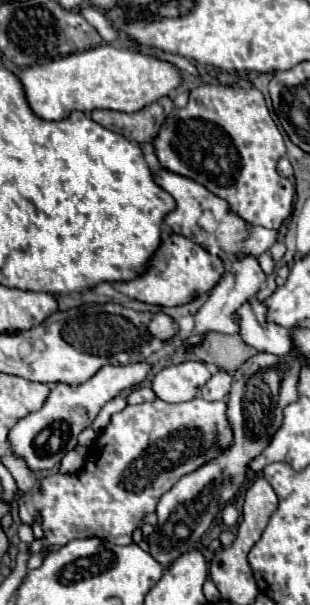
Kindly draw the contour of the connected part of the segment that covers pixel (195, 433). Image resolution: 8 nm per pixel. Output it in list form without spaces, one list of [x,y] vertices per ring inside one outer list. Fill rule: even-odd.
[[[201,397],[183,403],[165,403],[155,399],[151,403],[125,407],[121,413],[115,413],[107,425],[107,429],[95,439],[93,447],[87,453],[85,465],[71,475],[49,475],[41,479],[41,489],[33,495],[21,497],[19,501],[19,517],[27,523],[27,505],[35,511],[41,511],[43,521],[43,537],[35,539],[29,545],[29,553],[39,553],[43,549],[57,551],[73,539],[99,537],[117,545],[131,543],[133,529],[143,521],[147,513],[153,513],[161,495],[167,493],[183,475],[195,471],[195,467],[203,465],[207,459],[213,459],[233,443],[233,431],[227,427],[225,417],[225,401],[209,403]]]

